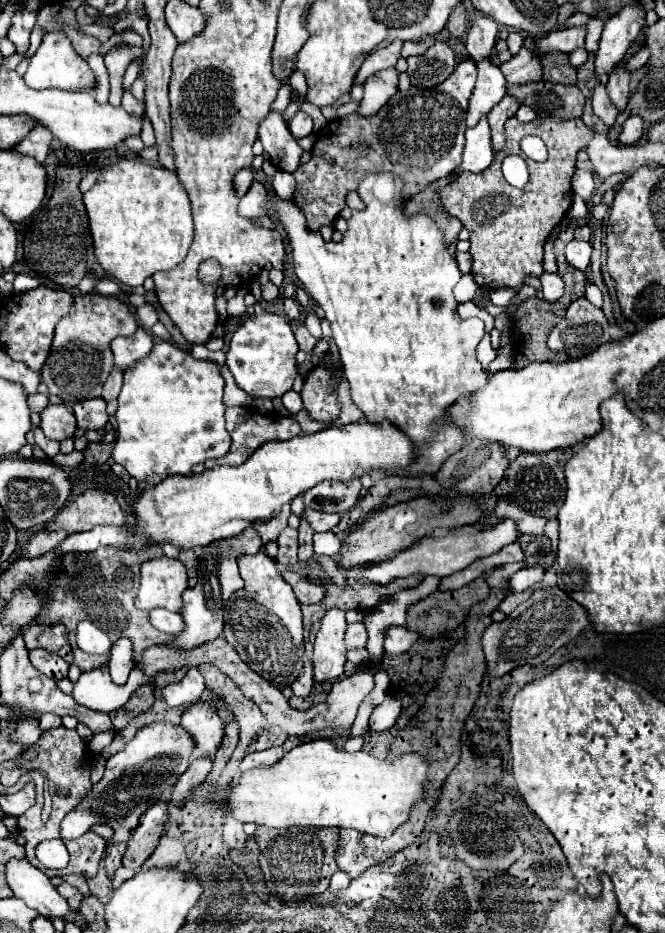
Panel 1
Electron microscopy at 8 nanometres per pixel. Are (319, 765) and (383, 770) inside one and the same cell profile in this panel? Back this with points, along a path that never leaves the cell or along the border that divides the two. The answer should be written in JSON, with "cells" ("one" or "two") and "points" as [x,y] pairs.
{"cells":"one","points":[[351,770]]}

